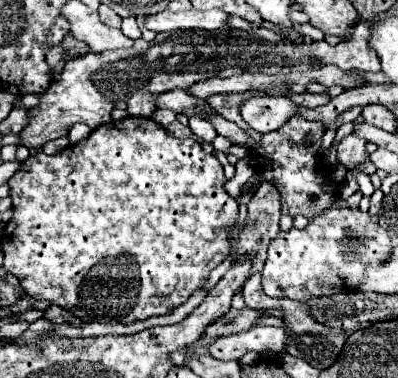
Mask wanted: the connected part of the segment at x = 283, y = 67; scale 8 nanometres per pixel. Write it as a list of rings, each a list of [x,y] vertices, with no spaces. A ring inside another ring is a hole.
[[[359,22],[353,34],[333,48],[325,40],[313,44],[293,44],[291,40],[281,38],[269,28],[251,26],[249,30],[219,28],[211,32],[161,32],[155,36],[153,42],[147,42],[143,38],[135,40],[129,50],[107,50],[101,54],[89,52],[81,58],[69,60],[59,78],[49,86],[47,94],[43,94],[39,104],[29,110],[29,122],[19,132],[17,144],[41,150],[45,142],[65,136],[67,128],[75,122],[83,122],[95,130],[97,126],[111,122],[111,110],[117,102],[125,102],[131,116],[151,116],[155,112],[155,104],[151,98],[155,98],[157,94],[175,88],[189,88],[193,82],[213,76],[229,78],[241,72],[287,76],[293,70],[311,70],[327,64],[335,64],[341,70],[379,72],[381,62],[375,50],[369,46],[369,40],[371,22]]]

